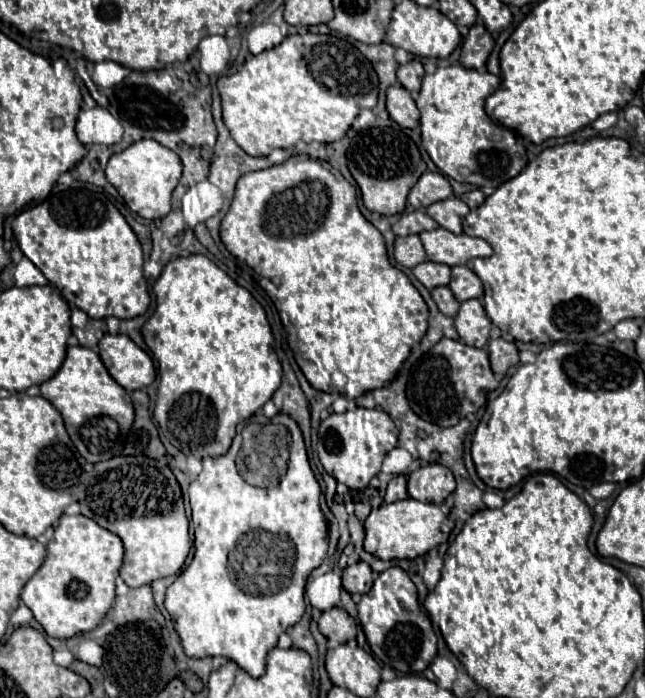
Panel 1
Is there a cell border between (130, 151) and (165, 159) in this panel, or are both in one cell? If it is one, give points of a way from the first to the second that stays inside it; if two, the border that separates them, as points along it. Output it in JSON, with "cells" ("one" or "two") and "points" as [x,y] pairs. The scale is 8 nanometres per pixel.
{"cells":"one","points":[[149,152]]}

